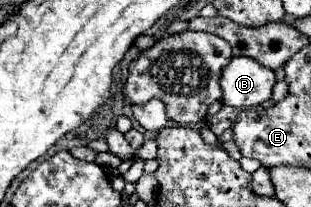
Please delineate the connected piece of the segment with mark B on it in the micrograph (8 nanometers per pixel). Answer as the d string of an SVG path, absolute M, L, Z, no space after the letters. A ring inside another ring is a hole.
M233 57L221 75L223 103L233 107L261 105L271 99L275 83L275 71L269 67L255 63L255 59Z

